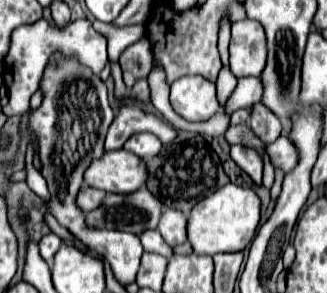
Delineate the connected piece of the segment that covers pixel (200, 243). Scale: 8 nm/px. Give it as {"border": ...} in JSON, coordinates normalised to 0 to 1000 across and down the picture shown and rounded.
{"border":[[[694,628],[682,635],[682,648],[664,648],[657,662],[596,696],[578,737],[572,805],[578,826],[590,833],[596,867],[651,874],[664,860],[737,860],[780,812],[792,778],[792,737],[798,737],[792,669],[768,642]]]}

